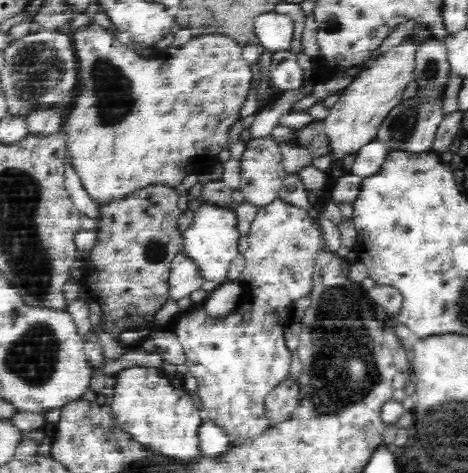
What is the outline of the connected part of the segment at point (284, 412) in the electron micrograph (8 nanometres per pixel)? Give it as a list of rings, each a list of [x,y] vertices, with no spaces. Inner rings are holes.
[[[291,378],[272,390],[266,398],[266,415],[270,417],[270,426],[289,421],[299,405],[299,386]]]

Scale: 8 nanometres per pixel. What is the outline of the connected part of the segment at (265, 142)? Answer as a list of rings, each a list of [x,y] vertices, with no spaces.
[[[271,134],[250,139],[237,158],[240,175],[239,190],[244,199],[264,206],[279,197],[287,172],[281,163],[280,145]]]

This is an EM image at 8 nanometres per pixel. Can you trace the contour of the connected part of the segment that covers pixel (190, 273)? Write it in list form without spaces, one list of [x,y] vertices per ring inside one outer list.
[[[184,251],[178,253],[172,261],[169,272],[168,298],[174,302],[186,298],[191,292],[198,290],[202,283],[198,267],[184,254]]]

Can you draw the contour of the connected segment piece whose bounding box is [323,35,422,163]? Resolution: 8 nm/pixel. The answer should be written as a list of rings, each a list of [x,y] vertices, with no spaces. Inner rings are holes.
[[[408,35],[400,44],[380,50],[373,62],[362,70],[349,86],[346,86],[338,102],[329,109],[329,116],[323,120],[332,153],[339,163],[348,154],[356,154],[358,149],[376,139],[379,126],[402,101],[402,92],[413,81],[415,59],[422,42]]]

